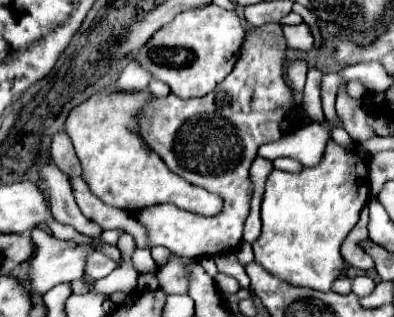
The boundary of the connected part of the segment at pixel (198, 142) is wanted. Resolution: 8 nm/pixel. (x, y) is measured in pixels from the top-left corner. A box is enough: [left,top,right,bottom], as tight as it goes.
[138,24,294,258]

